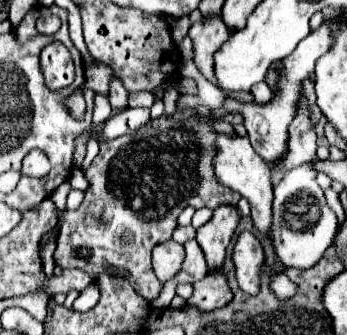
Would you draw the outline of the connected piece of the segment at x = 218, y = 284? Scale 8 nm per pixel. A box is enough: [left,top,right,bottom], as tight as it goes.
[187,272,233,311]

